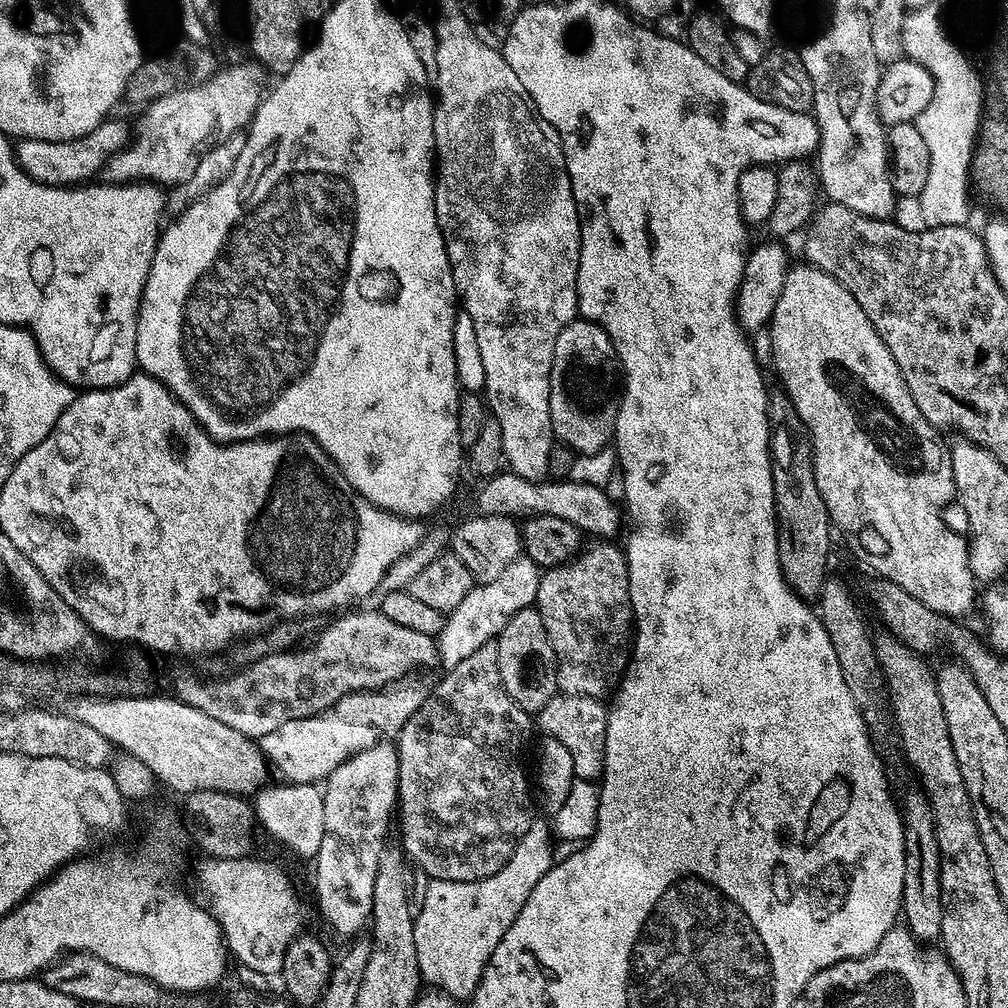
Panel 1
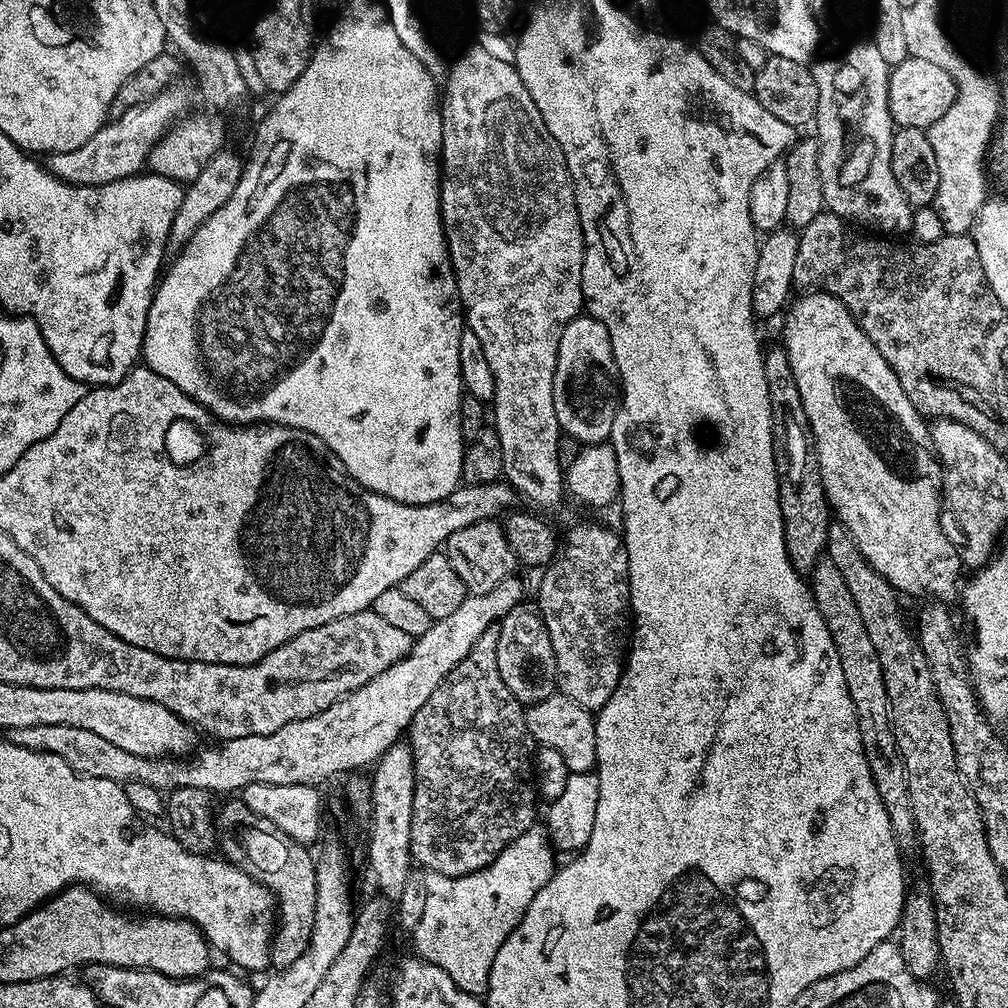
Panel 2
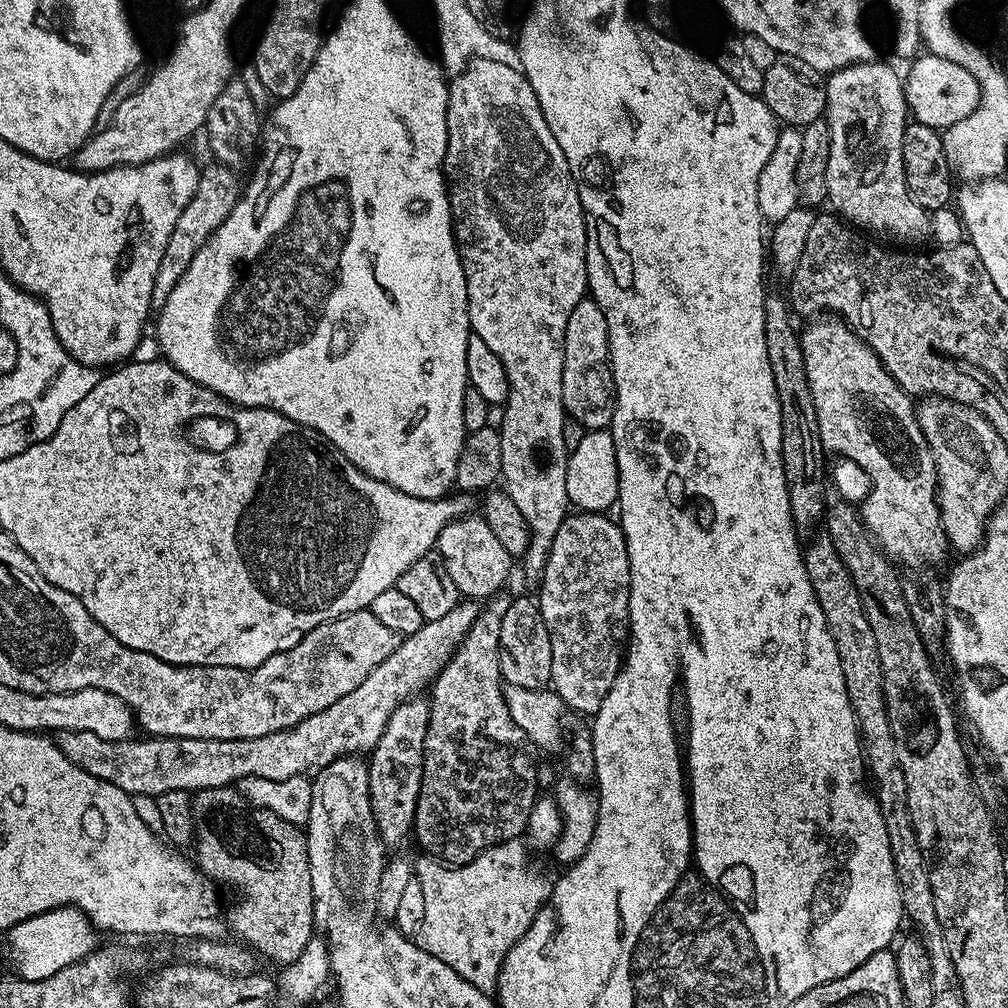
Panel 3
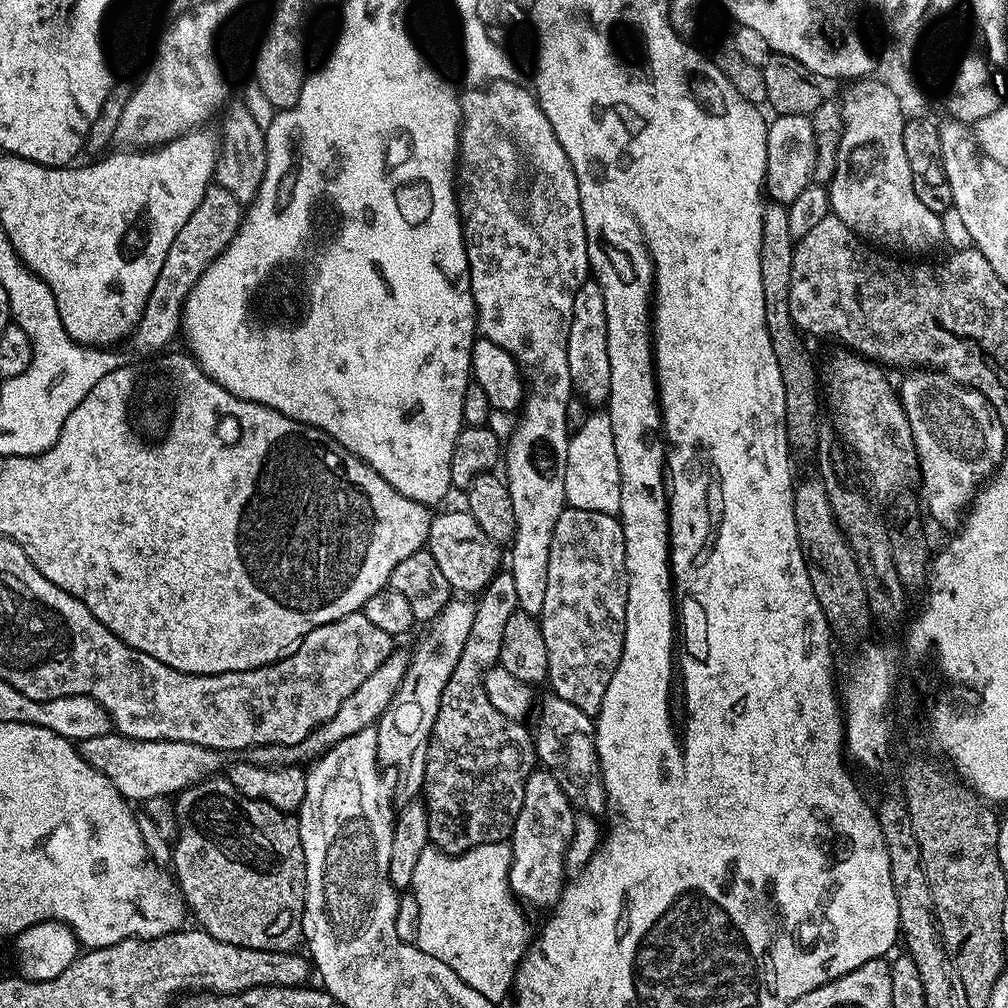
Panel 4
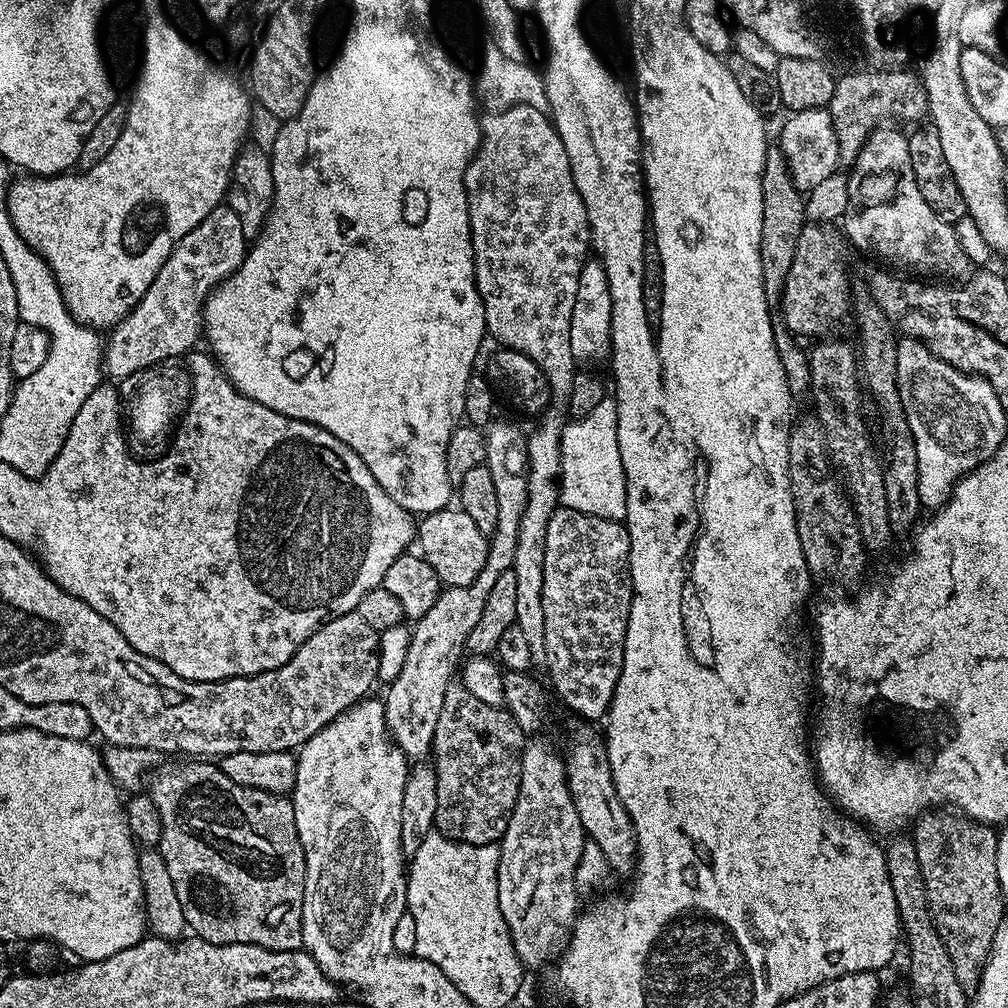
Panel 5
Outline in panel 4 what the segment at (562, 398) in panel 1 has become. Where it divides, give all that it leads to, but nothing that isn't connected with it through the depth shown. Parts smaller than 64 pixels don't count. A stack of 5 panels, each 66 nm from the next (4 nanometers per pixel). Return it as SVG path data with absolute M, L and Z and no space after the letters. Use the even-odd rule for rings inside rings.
M589 278L574 294L574 310L570 318L570 338L566 346L570 362L573 393L588 406L607 405L610 390L610 354L606 338L606 302L596 281Z

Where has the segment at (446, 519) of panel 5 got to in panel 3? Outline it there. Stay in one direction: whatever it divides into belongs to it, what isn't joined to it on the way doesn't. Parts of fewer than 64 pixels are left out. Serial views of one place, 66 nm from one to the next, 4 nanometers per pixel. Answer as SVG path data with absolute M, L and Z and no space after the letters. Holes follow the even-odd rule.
M469 514L450 522L450 526L438 534L435 551L446 566L446 574L454 578L454 586L458 586L461 597L476 602L497 595L507 582L514 564L513 556L498 543L498 538L491 533L490 526L486 526L480 514Z

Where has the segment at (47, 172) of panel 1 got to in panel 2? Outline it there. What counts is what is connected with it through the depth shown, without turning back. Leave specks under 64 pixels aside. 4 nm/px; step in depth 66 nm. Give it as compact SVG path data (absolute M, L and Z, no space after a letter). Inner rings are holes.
M178 86L165 88L148 102L127 109L121 116L109 119L98 130L98 134L94 134L90 142L82 142L78 150L51 153L47 157L46 167L62 182L82 186L109 184L127 176L135 176L145 167L150 150L168 133L168 129L189 111L187 108L186 89Z

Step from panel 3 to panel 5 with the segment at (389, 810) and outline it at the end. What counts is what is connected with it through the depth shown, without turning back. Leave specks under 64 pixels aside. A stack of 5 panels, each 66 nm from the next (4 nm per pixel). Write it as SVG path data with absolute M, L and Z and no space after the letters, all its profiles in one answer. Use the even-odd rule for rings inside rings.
M499 418L493 419L484 432L486 456L484 464L490 470L490 478L494 478L494 495L498 498L498 522L488 536L488 557L486 566L478 573L478 578L470 582L470 586L445 587L441 591L438 602L422 614L422 618L415 621L411 629L410 650L406 650L406 662L402 664L402 674L394 678L387 685L388 693L382 696L384 717L388 732L392 735L392 743L397 744L404 751L409 761L420 762L432 751L434 730L438 730L438 714L442 714L442 698L446 698L446 690L457 675L462 664L470 638L470 630L478 623L478 617L486 607L486 597L490 595L491 588L502 574L511 572L514 562L514 550L518 550L518 526L522 522L522 510L526 506L528 497L528 442L525 433L519 432L512 424L507 424Z

